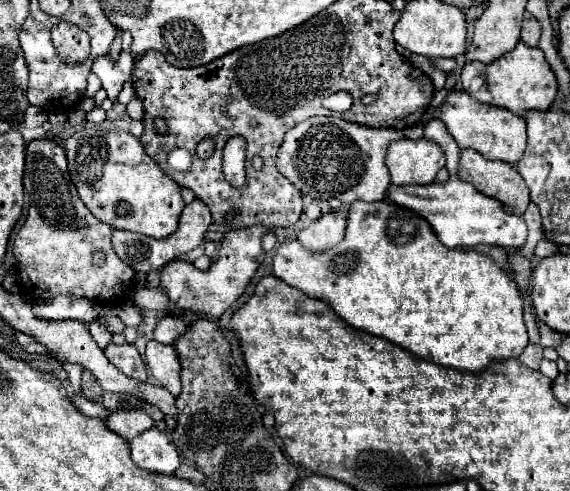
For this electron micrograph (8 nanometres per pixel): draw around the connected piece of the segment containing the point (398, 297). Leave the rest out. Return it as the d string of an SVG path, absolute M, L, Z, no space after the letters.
M354 201L350 205L350 211L348 211L346 237L338 245L334 245L332 249L310 253L296 239L288 241L288 243L282 243L278 247L278 251L276 251L276 257L274 257L274 275L278 279L286 281L288 285L300 289L304 295L308 295L312 299L322 299L350 327L362 329L362 331L378 335L378 337L384 337L384 339L400 345L402 349L408 349L416 357L432 361L436 365L478 373L480 369L486 369L492 361L506 361L510 357L518 357L528 345L528 333L526 333L526 325L524 325L524 319L522 319L522 297L520 297L520 293L516 293L516 285L514 285L512 273L510 273L508 263L506 263L506 251L502 247L488 247L488 245L484 245L484 249L482 247L476 247L476 249L448 249L438 241L438 237L430 229L430 225L420 215L414 215L408 209L392 205L388 201L376 201L376 203Z

